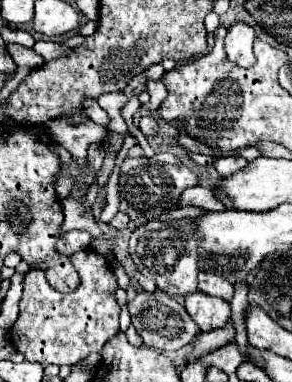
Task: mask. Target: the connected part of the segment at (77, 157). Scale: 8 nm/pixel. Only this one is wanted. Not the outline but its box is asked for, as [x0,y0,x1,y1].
[45,118,107,170]

